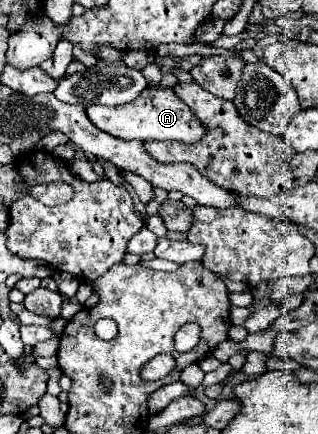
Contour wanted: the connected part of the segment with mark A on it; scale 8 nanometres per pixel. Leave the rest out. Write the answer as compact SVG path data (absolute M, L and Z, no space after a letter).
M147 86L143 96L131 104L123 106L89 106L89 120L103 132L123 138L123 140L181 140L193 142L203 138L203 126L195 120L195 114L171 92L171 88L161 90L157 86Z

